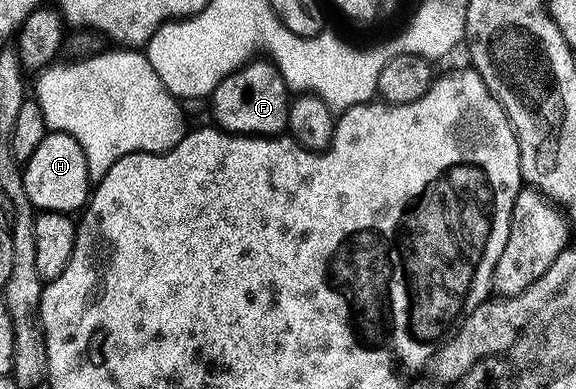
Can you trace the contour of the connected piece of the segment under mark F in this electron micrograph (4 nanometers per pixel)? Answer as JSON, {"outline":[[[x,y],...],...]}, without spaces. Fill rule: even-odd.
{"outline":[[[253,58],[223,80],[210,97],[212,116],[223,131],[237,136],[279,136],[288,127],[290,93],[282,74],[268,58]]]}

